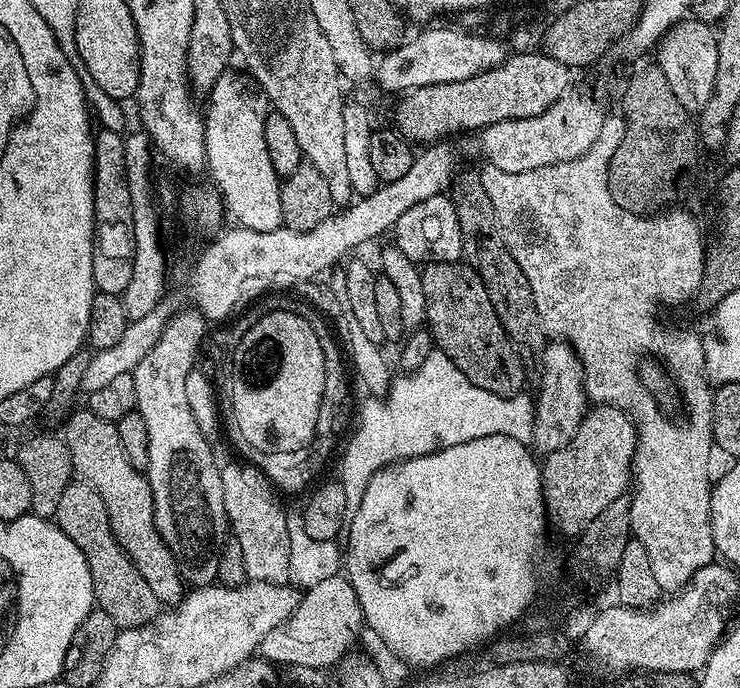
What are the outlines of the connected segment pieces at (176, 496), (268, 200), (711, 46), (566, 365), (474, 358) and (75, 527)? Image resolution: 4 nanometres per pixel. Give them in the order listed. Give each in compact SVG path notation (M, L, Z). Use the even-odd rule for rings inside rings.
M180 312L163 325L157 345L131 372L137 394L135 411L146 422L148 466L146 475L154 498L158 534L179 561L180 575L192 586L217 583L218 558L229 535L224 509L221 465L216 464L209 437L198 430L186 399L186 374L196 367L206 321L199 312Z
M225 74L207 93L208 112L204 116L204 146L206 149L206 172L216 181L214 187L220 193L227 211L237 225L250 230L270 230L281 227L280 219L280 185L282 178L273 172L270 162L270 150L264 148L264 118L266 104L263 99L256 100L258 88L250 82L247 75L232 76Z
M695 18L681 20L658 44L660 53L657 54L655 63L662 70L662 74L666 74L666 82L670 82L670 90L674 90L678 102L682 102L682 106L688 109L689 113L699 113L703 105L710 102L710 96L715 88L715 75L718 71L718 48L719 39L713 25L703 24Z
M563 342L545 343L543 356L544 373L540 376L540 393L534 396L536 417L531 443L537 453L547 454L566 446L570 438L578 434L578 426L584 421L586 411L586 393L584 367L580 365L580 358L571 346Z
M438 262L422 268L422 291L426 294L426 327L432 334L435 347L458 366L458 370L470 382L480 388L489 388L499 396L519 396L524 388L524 364L516 357L517 345L509 340L498 314L494 314L494 302L482 282L480 275L467 262Z
M73 482L66 486L66 490L62 490L54 523L67 534L70 542L74 542L74 546L78 546L78 550L82 550L86 566L90 566L96 604L103 612L110 614L110 618L114 618L117 629L140 628L160 615L160 600L154 590L146 586L146 578L138 574L131 558L120 549L120 544L110 530L106 506L102 506L102 498L98 498L89 484Z

